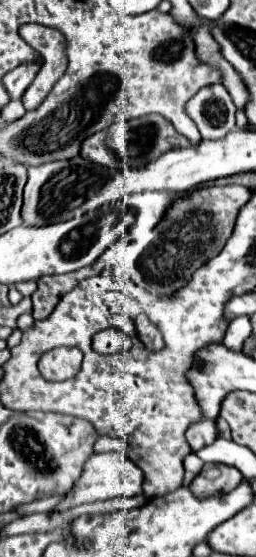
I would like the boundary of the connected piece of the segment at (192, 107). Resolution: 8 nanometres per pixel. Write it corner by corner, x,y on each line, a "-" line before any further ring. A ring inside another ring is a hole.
223,84
201,88
187,104
187,116
199,128
203,140
225,138
235,128
235,104

